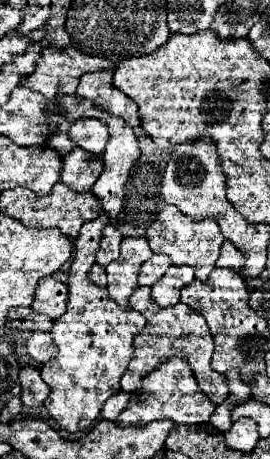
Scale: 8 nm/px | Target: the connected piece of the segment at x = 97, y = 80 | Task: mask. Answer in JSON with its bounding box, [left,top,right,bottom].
[77,72,141,128]

